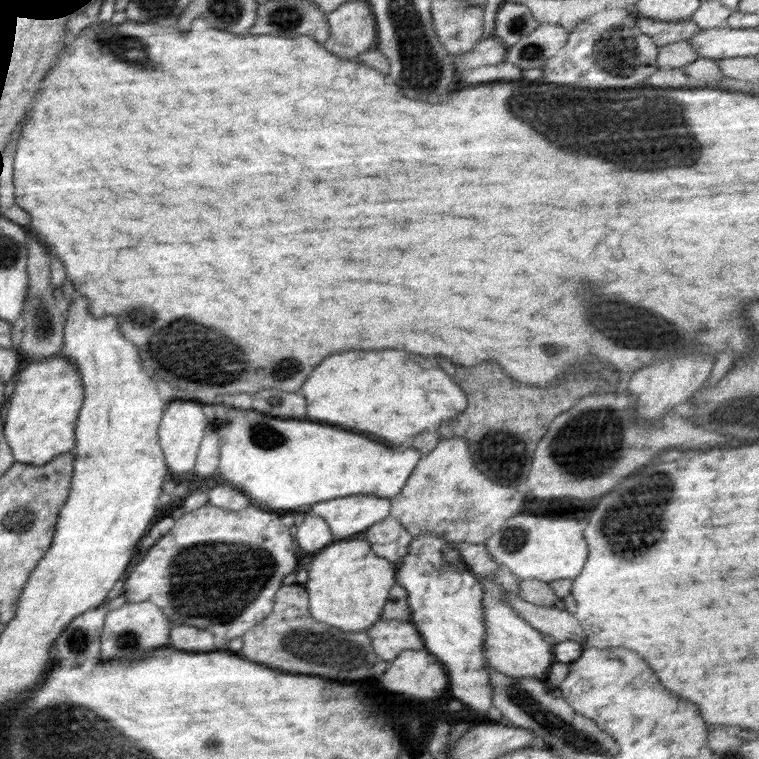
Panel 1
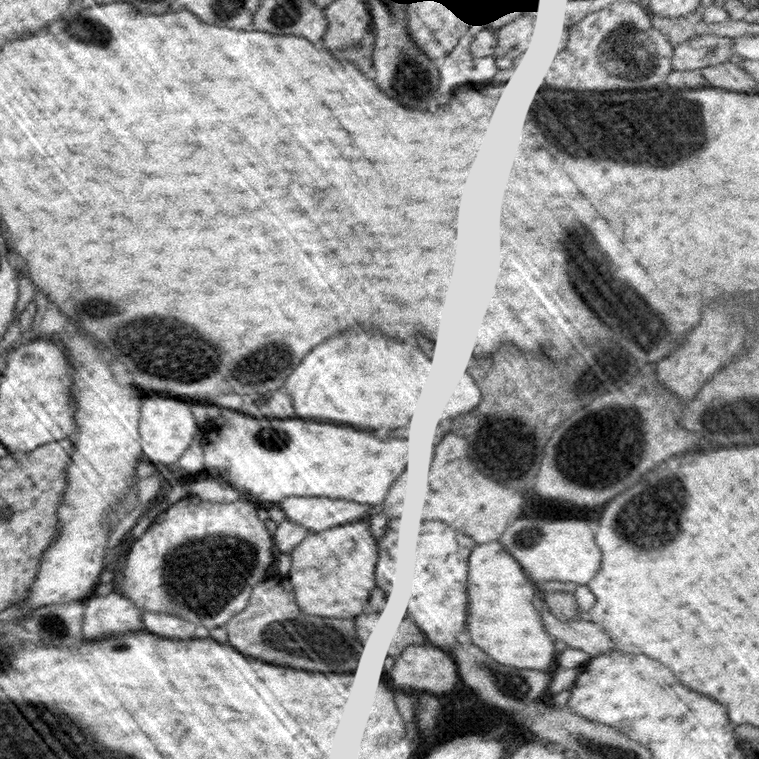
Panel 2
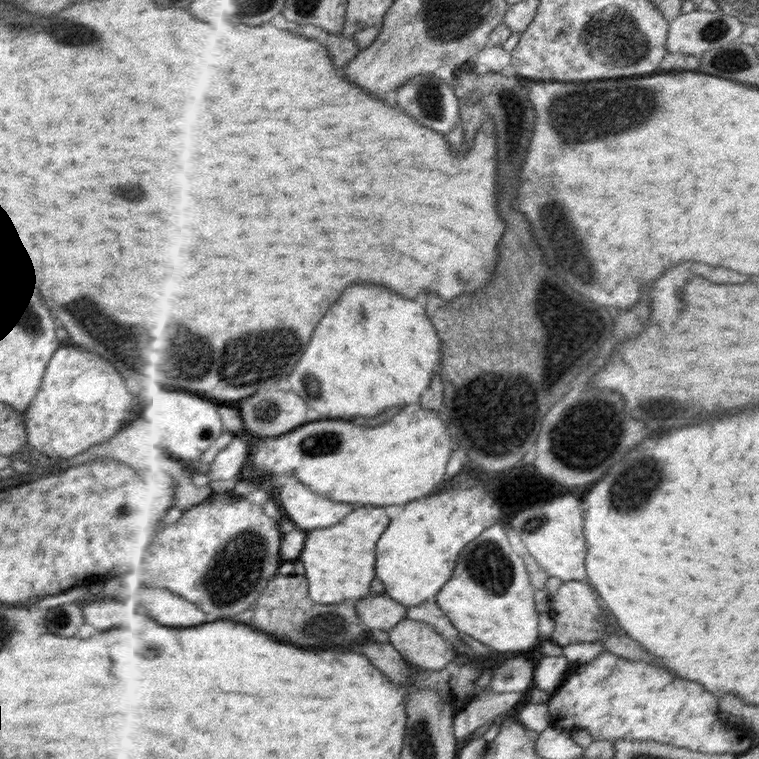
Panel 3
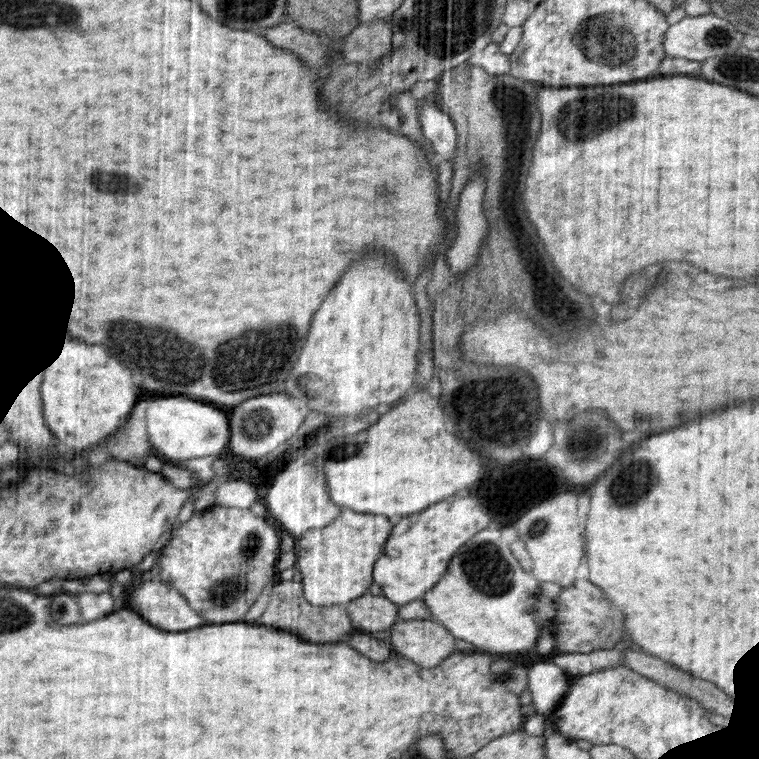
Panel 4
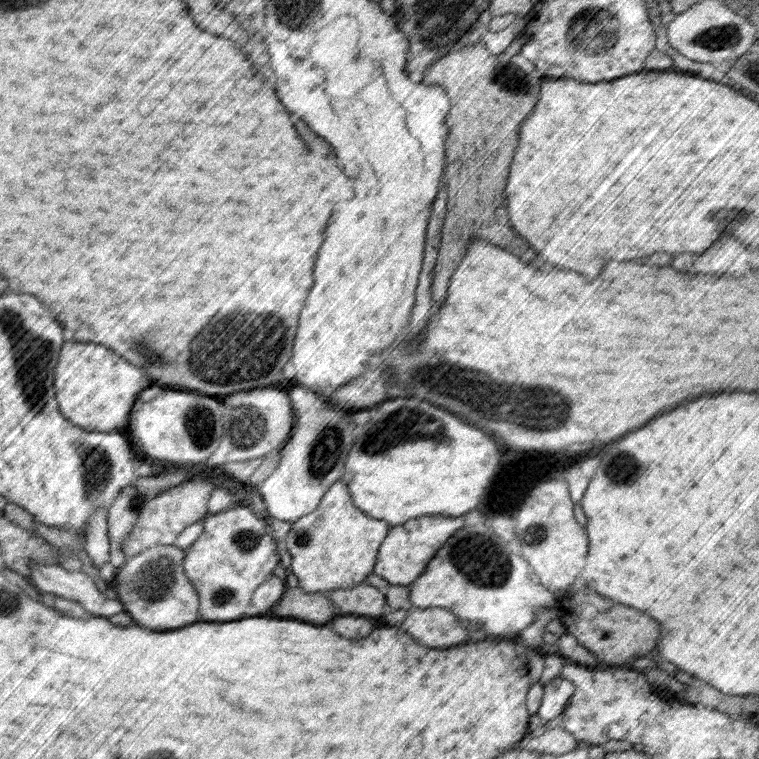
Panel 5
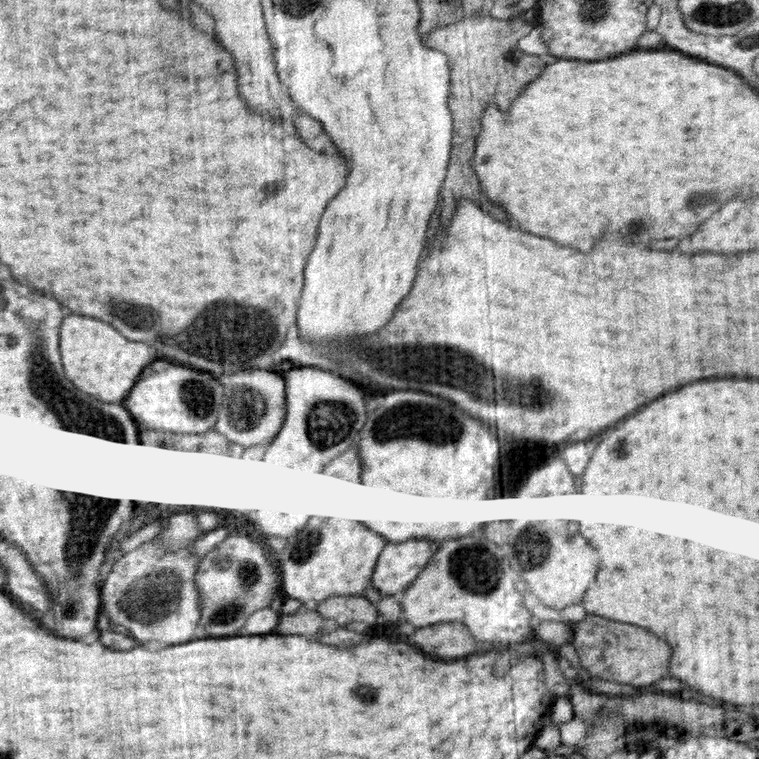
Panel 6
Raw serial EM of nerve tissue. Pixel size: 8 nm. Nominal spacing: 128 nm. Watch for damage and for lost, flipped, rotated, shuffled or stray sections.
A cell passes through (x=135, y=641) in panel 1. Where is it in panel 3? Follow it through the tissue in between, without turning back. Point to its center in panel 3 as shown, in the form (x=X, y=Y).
(x=105, y=615)

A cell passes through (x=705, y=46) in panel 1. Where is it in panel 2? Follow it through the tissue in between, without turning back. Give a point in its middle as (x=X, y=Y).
(x=750, y=47)

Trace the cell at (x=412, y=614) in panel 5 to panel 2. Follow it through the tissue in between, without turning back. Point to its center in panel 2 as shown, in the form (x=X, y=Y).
(x=421, y=670)

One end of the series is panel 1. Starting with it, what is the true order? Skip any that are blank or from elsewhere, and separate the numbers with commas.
1, 2, 3, 4, 5, 6

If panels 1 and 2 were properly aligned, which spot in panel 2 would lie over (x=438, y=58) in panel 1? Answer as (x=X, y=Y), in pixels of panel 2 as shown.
(x=427, y=55)

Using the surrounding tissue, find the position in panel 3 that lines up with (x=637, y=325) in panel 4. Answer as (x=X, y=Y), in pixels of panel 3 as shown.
(x=638, y=318)

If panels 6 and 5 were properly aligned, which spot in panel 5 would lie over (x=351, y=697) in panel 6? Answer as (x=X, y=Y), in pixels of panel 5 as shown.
(x=354, y=677)

